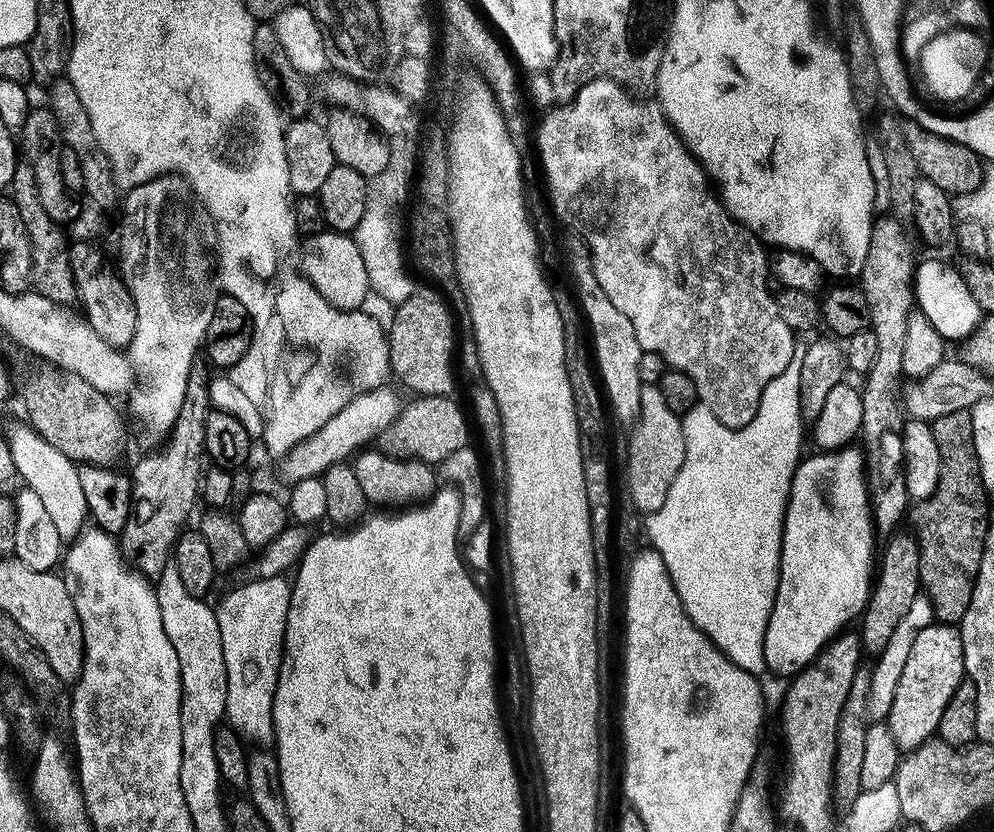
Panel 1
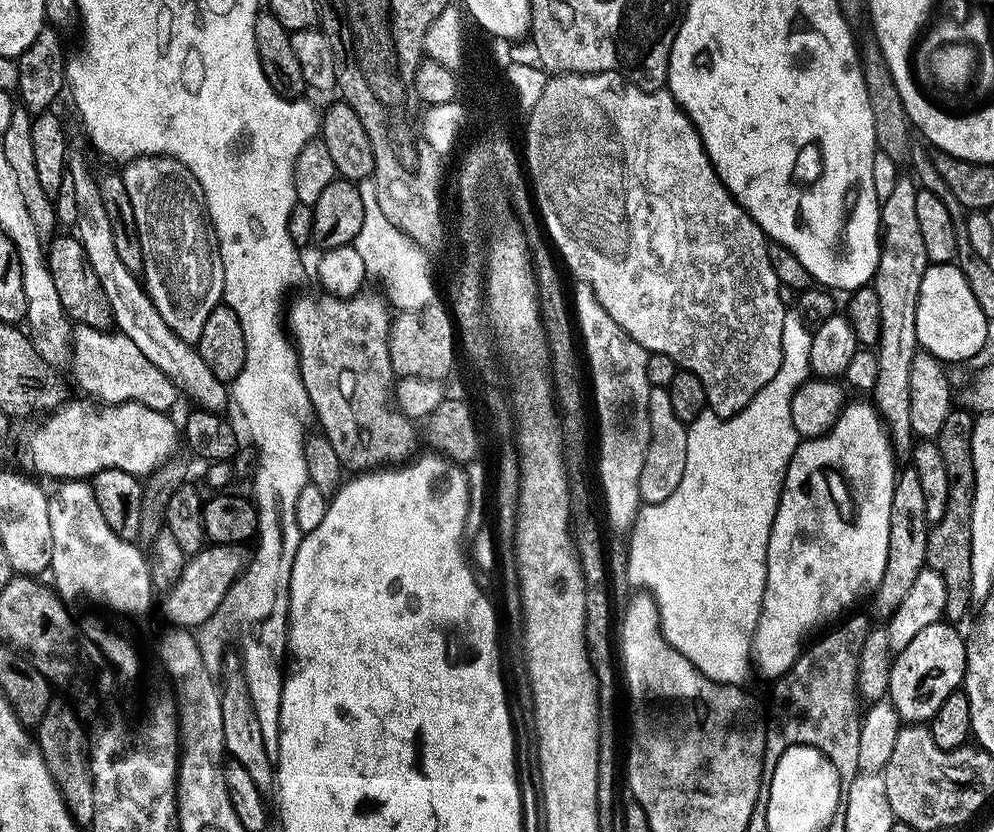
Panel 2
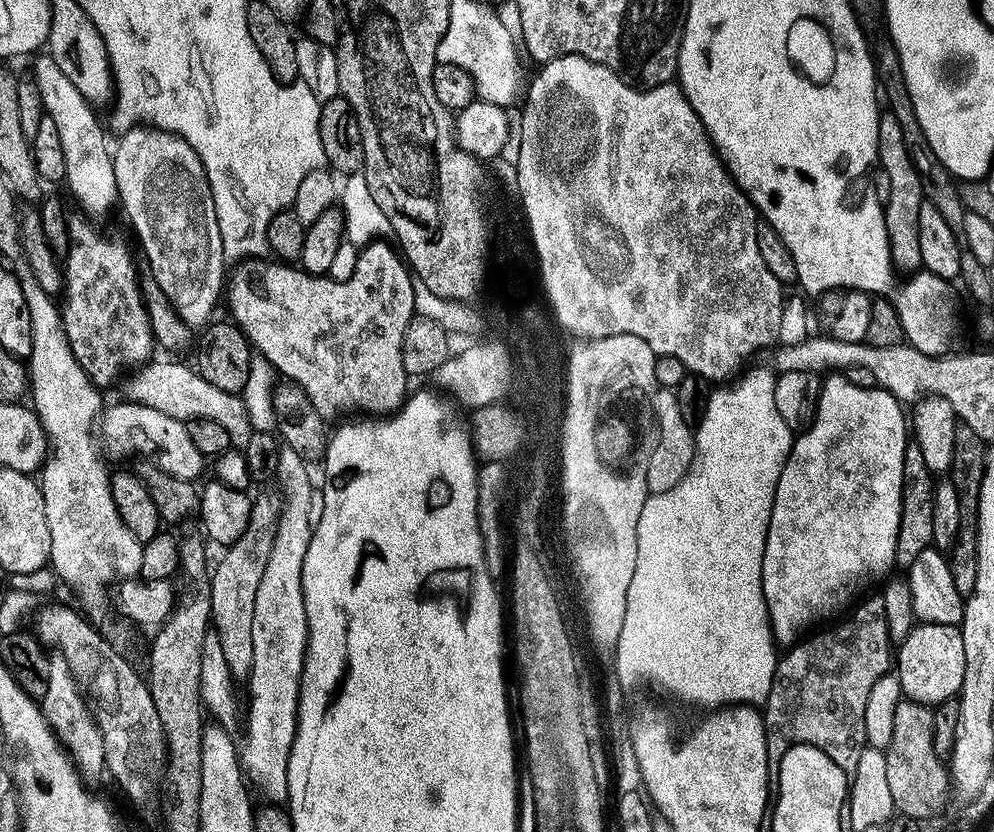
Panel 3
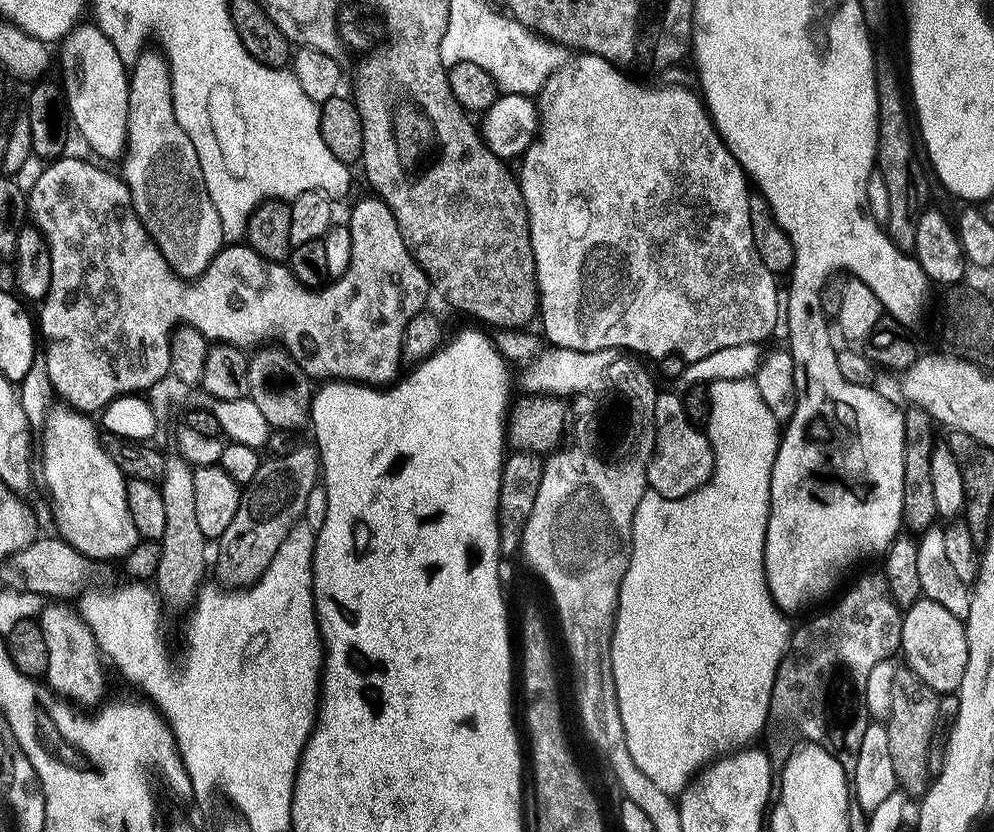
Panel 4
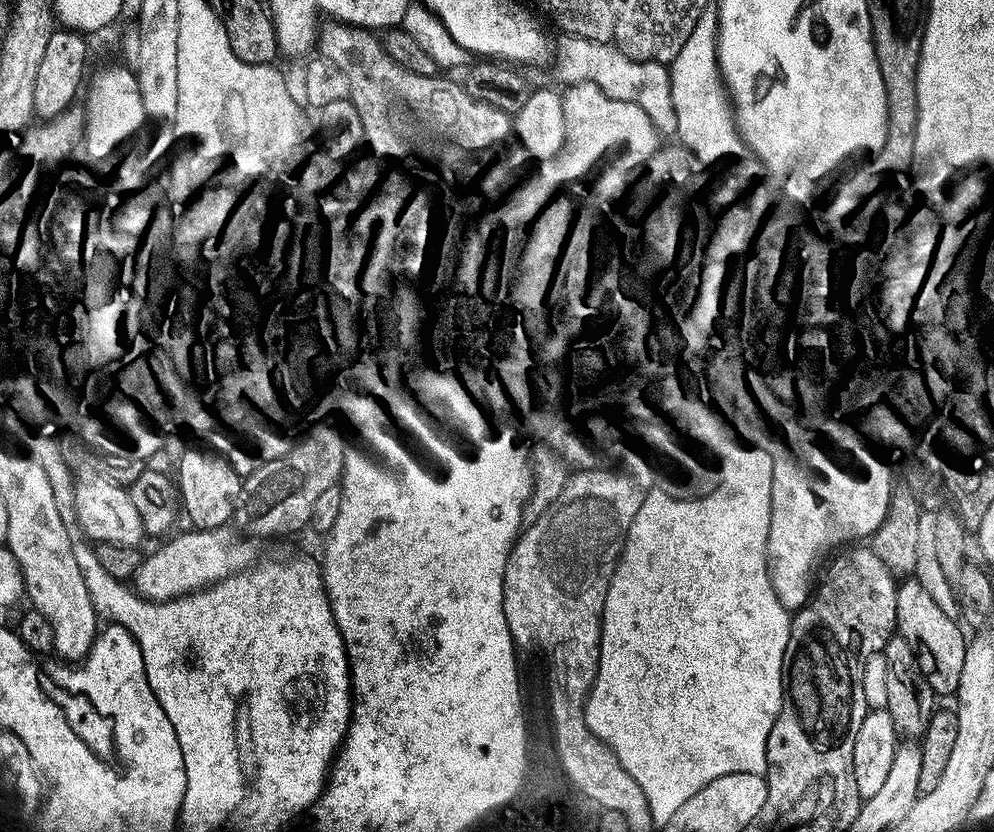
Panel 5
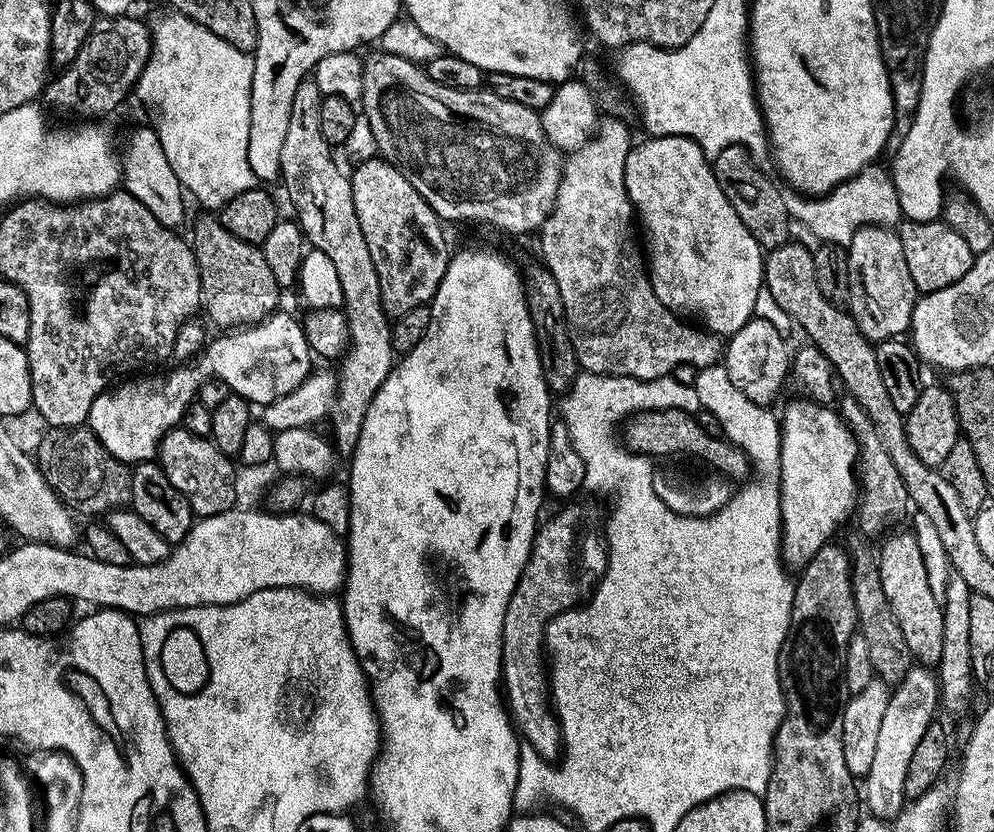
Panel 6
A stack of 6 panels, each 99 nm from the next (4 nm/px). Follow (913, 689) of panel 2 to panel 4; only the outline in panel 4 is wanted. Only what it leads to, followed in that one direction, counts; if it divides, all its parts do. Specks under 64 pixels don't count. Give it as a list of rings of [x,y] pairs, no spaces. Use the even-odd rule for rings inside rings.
[[[921,598],[914,602],[903,613],[900,647],[902,656],[908,659],[905,660],[907,667],[912,668],[914,674],[918,674],[918,678],[922,678],[922,682],[926,682],[926,686],[930,686],[934,691],[941,694],[955,693],[962,682],[962,674],[966,674],[968,643],[966,642],[964,626],[965,621],[958,619],[954,614],[950,614],[950,610],[946,610],[946,606],[938,606],[938,602],[927,598]]]

